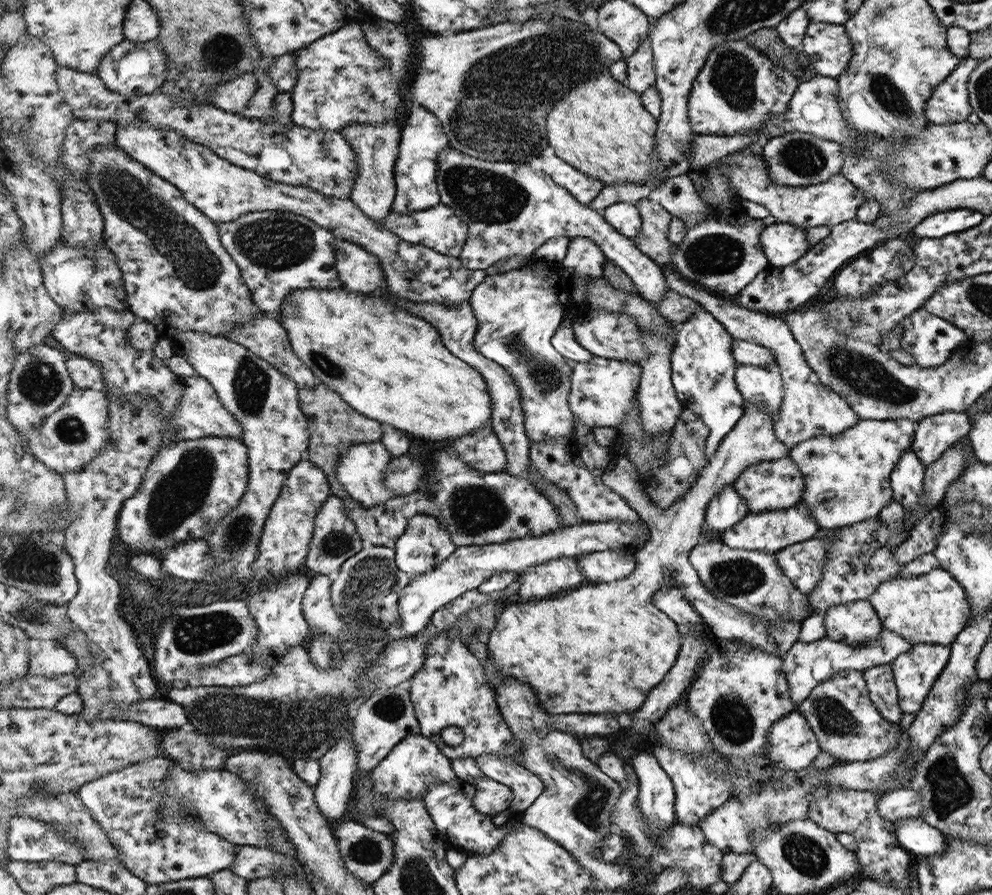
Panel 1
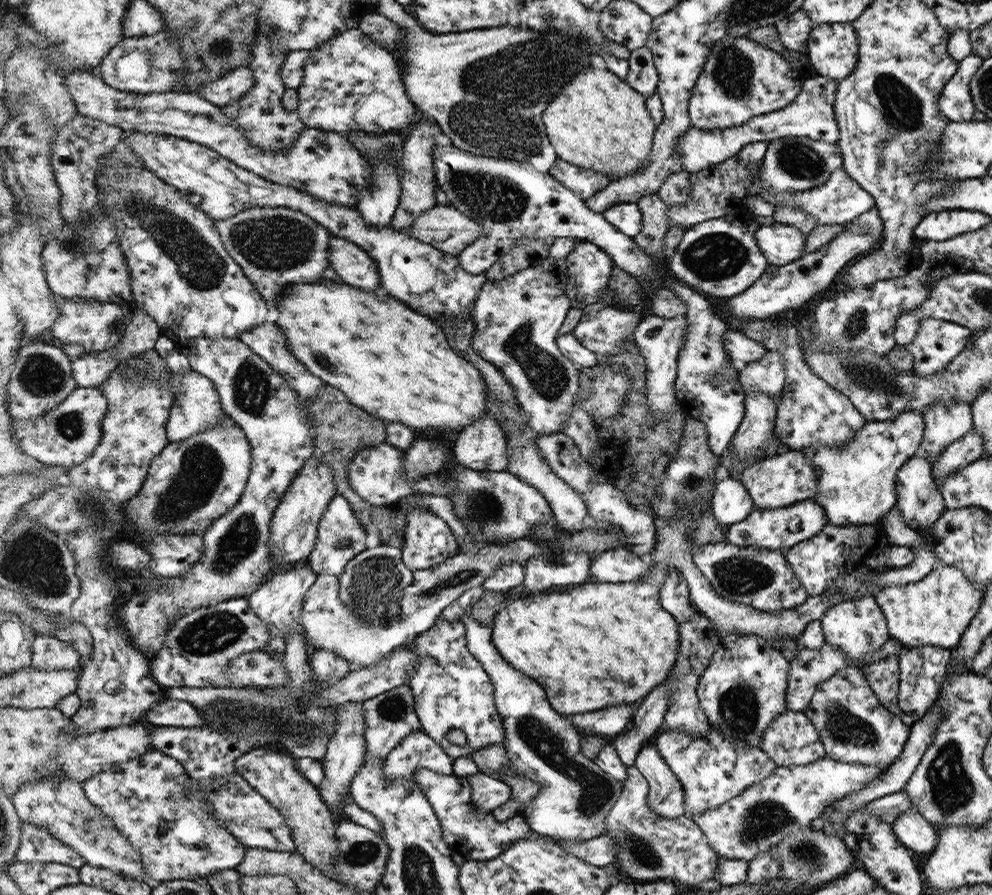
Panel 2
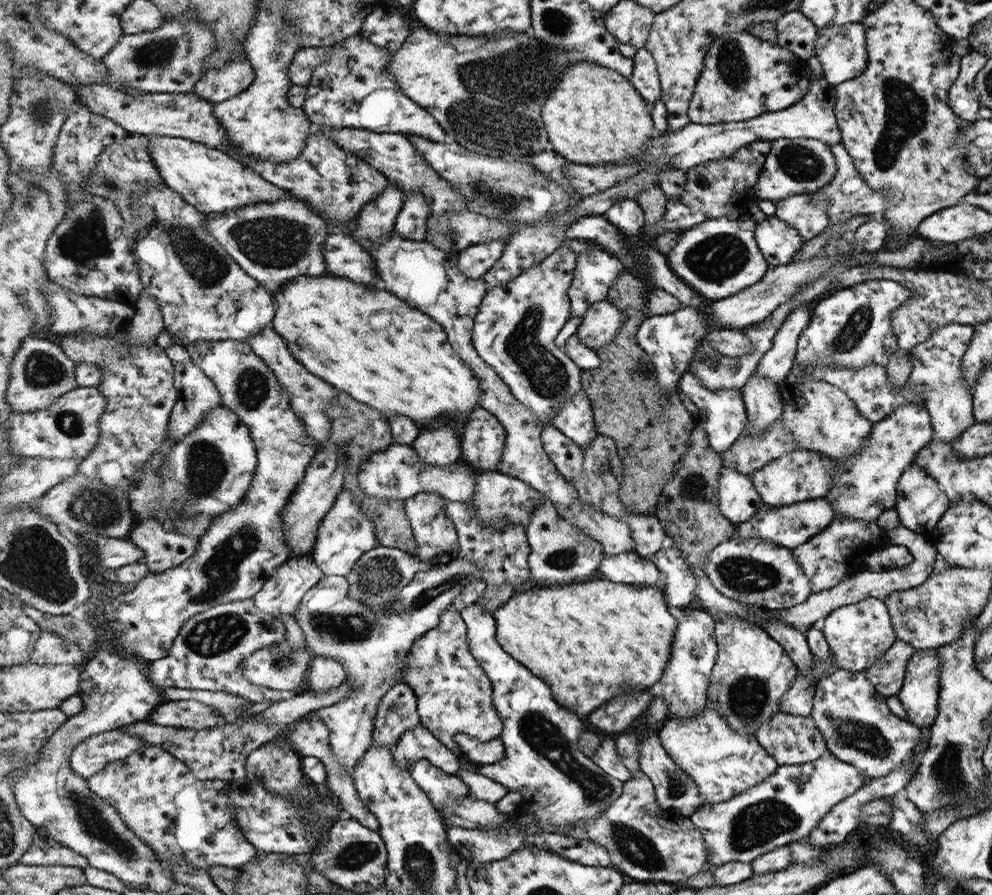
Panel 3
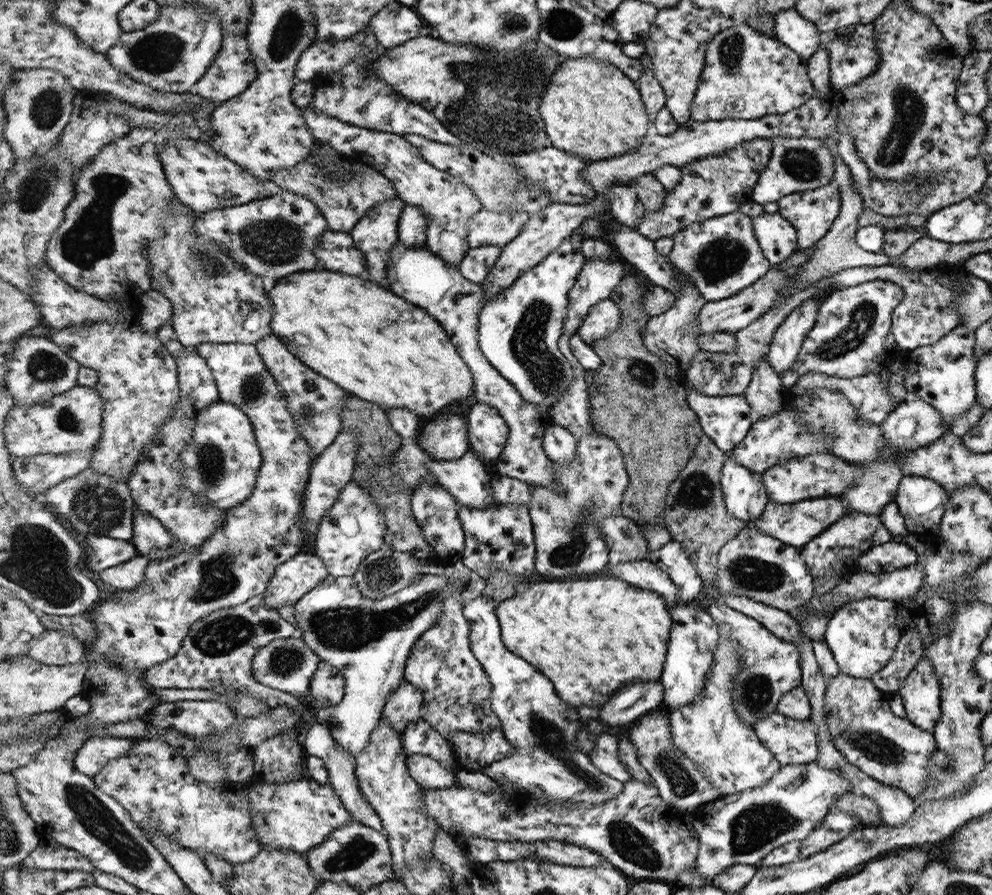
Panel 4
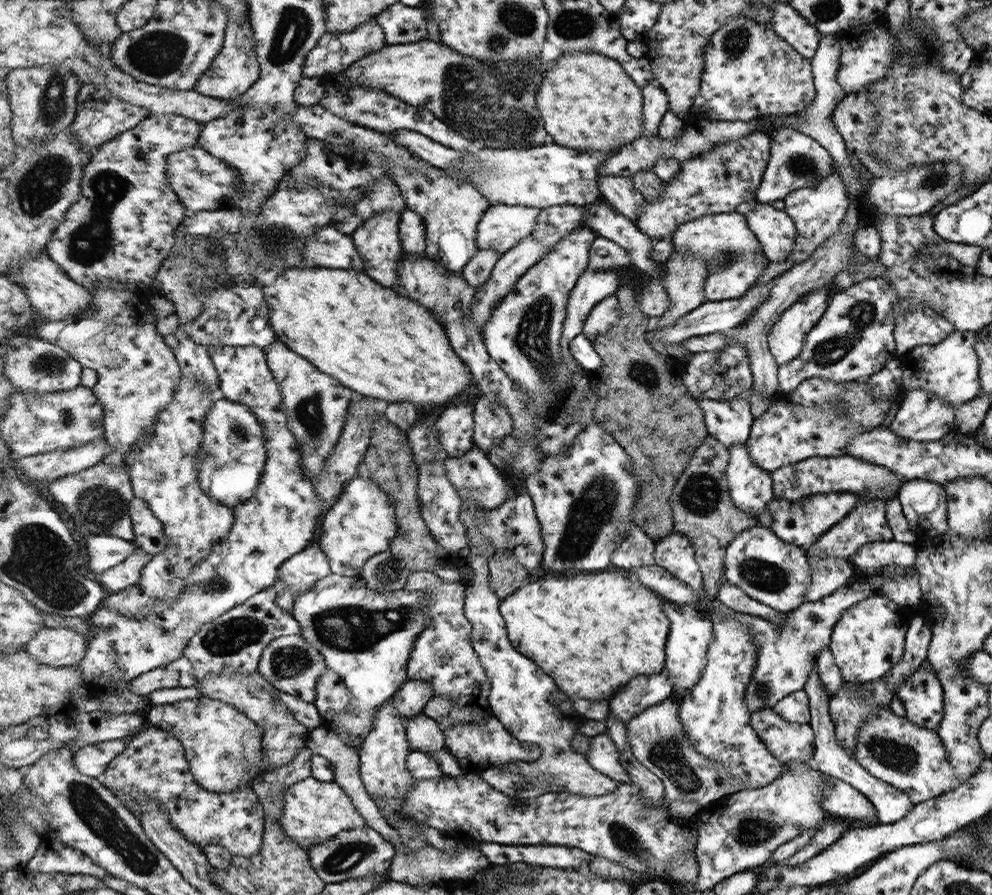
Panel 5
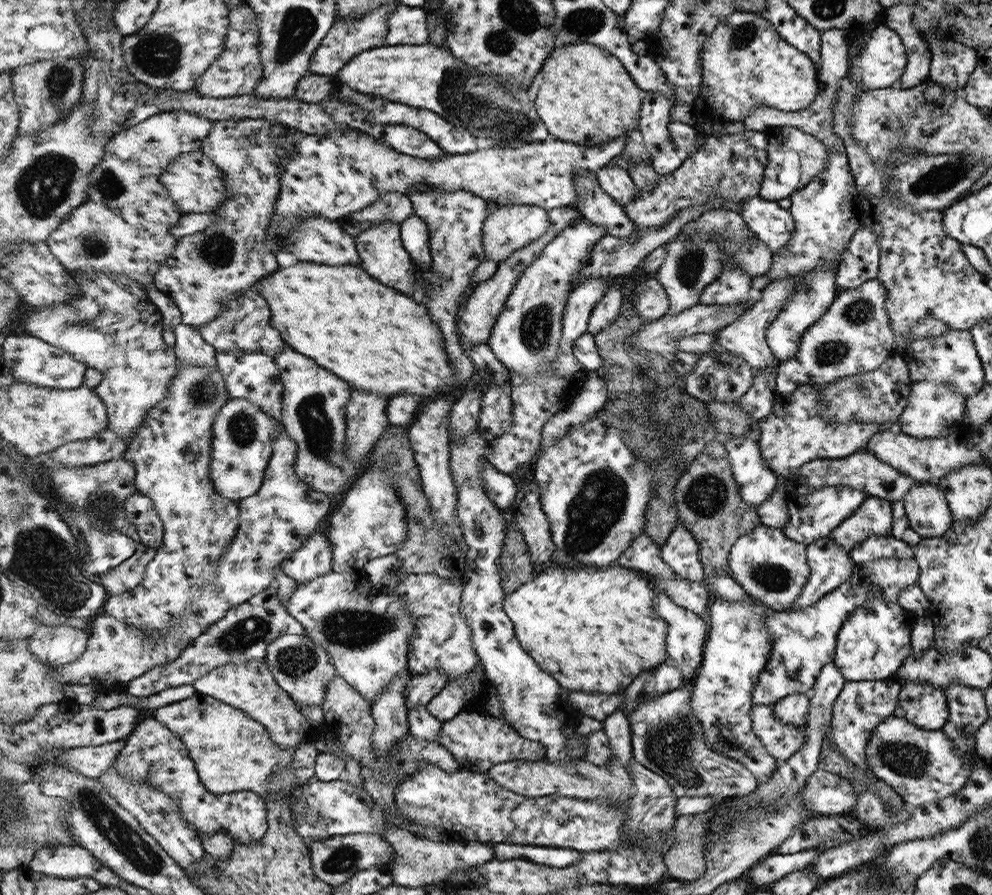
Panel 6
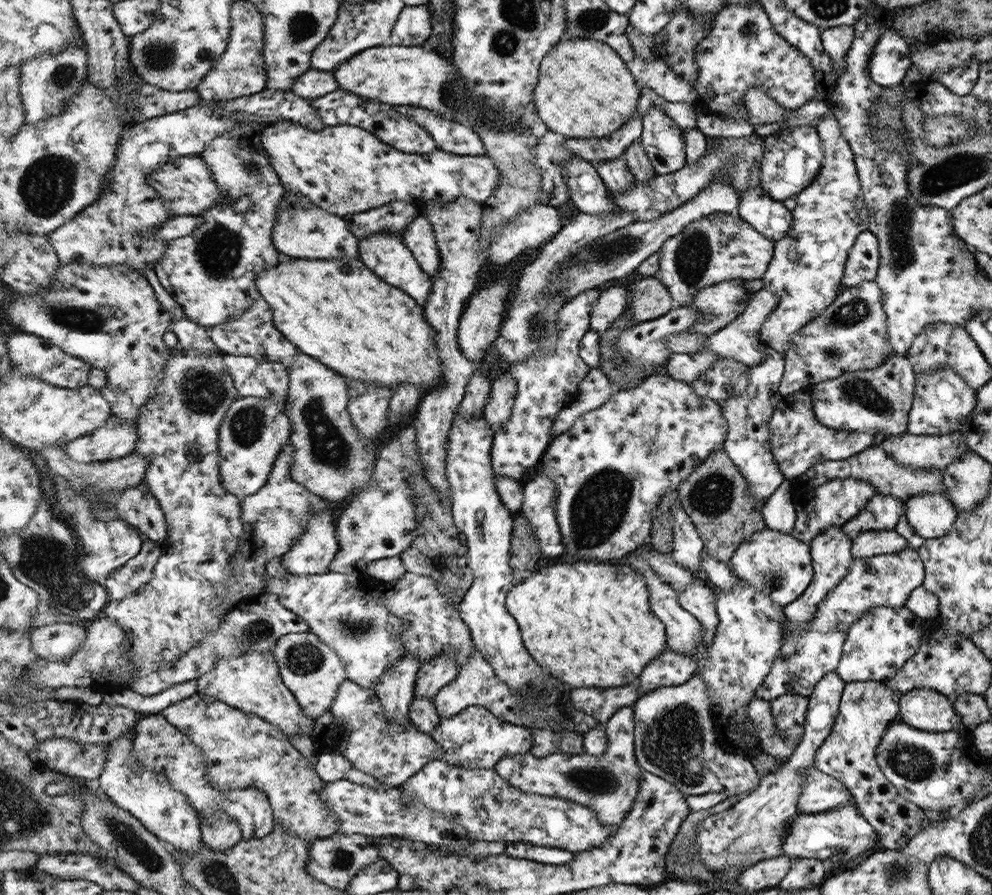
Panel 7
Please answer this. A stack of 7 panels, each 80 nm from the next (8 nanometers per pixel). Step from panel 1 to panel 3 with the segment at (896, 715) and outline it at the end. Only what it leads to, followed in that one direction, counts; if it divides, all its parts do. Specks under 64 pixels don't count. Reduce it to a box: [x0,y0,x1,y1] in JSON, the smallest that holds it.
[864,639,916,695]

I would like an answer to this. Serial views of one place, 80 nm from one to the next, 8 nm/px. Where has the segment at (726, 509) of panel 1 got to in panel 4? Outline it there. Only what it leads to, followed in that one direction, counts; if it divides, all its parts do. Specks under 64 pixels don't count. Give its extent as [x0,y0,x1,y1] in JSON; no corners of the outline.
[721,452,769,522]

